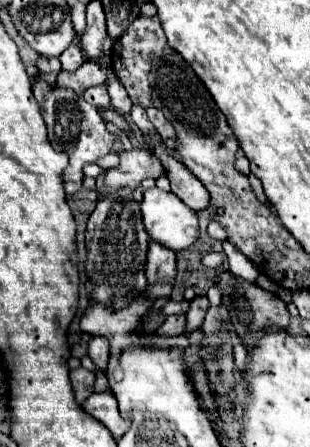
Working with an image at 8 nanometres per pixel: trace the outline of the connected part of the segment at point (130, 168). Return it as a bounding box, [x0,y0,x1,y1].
[97,124,163,198]

